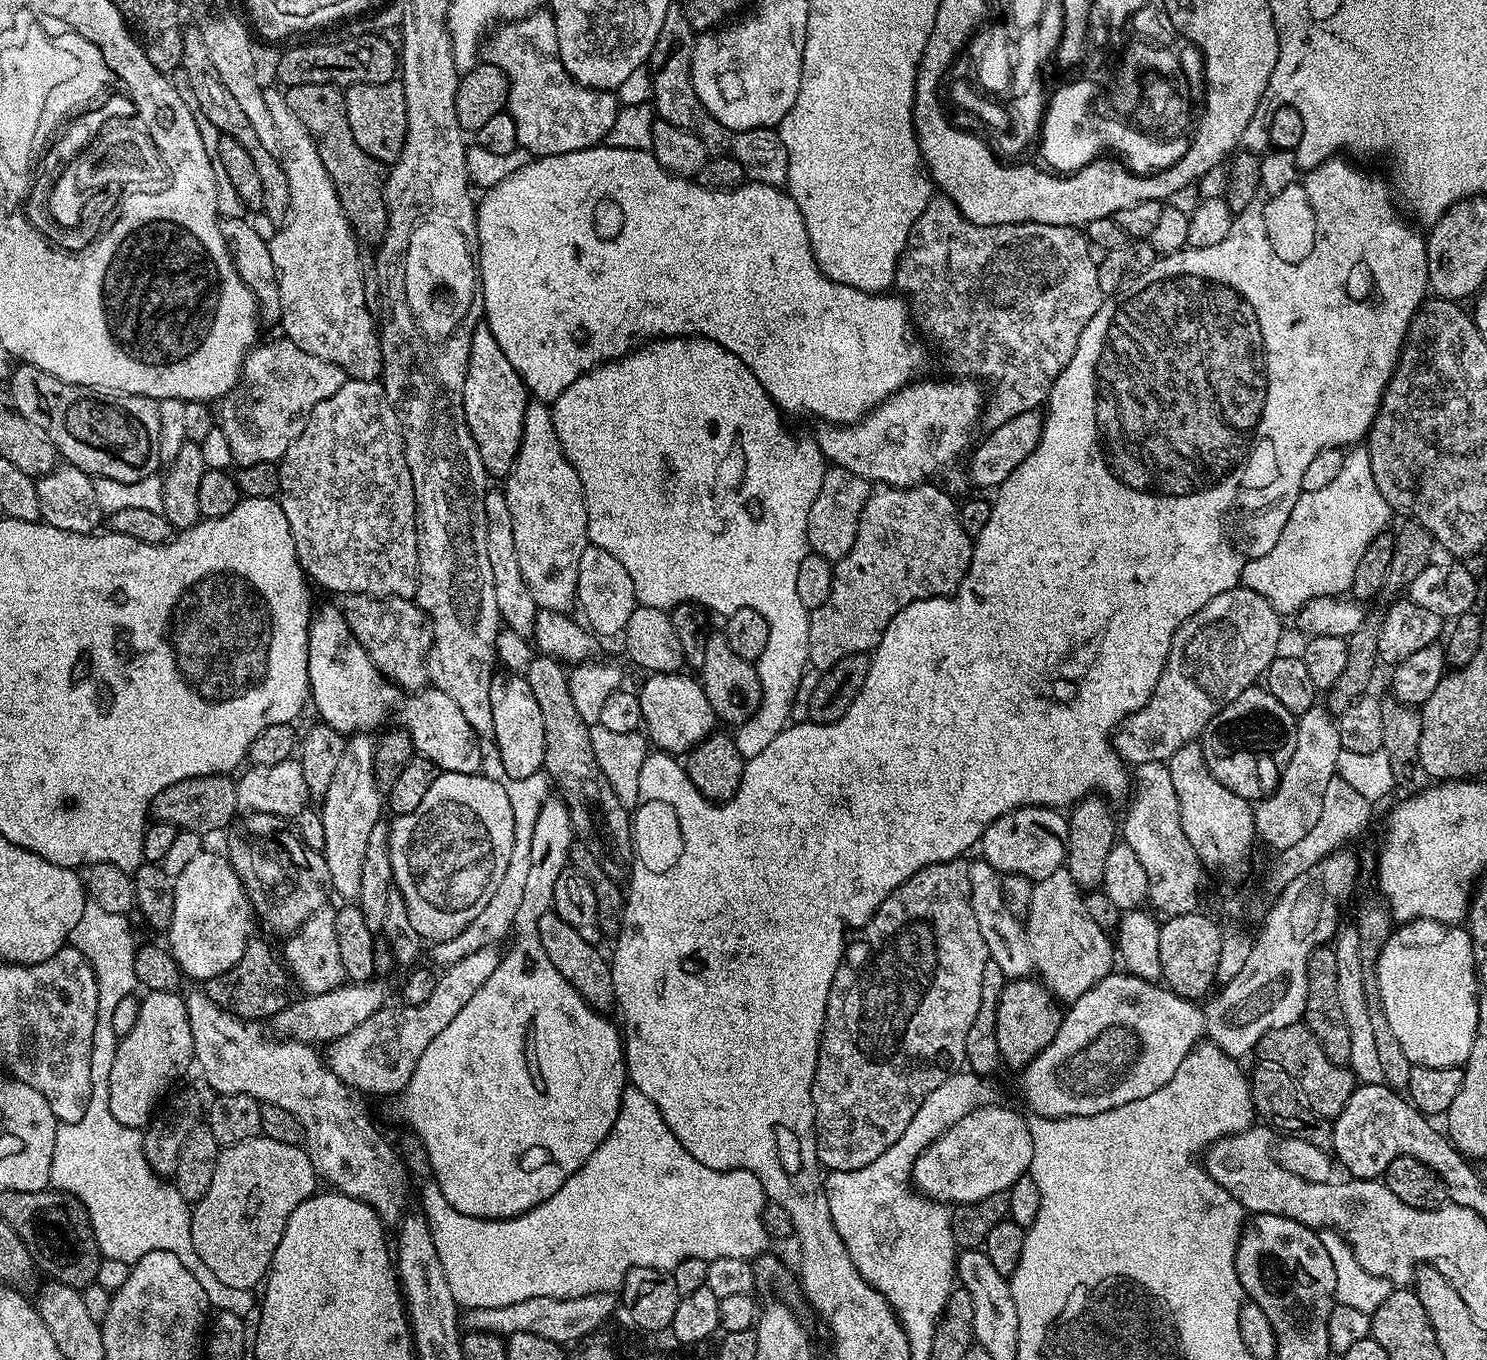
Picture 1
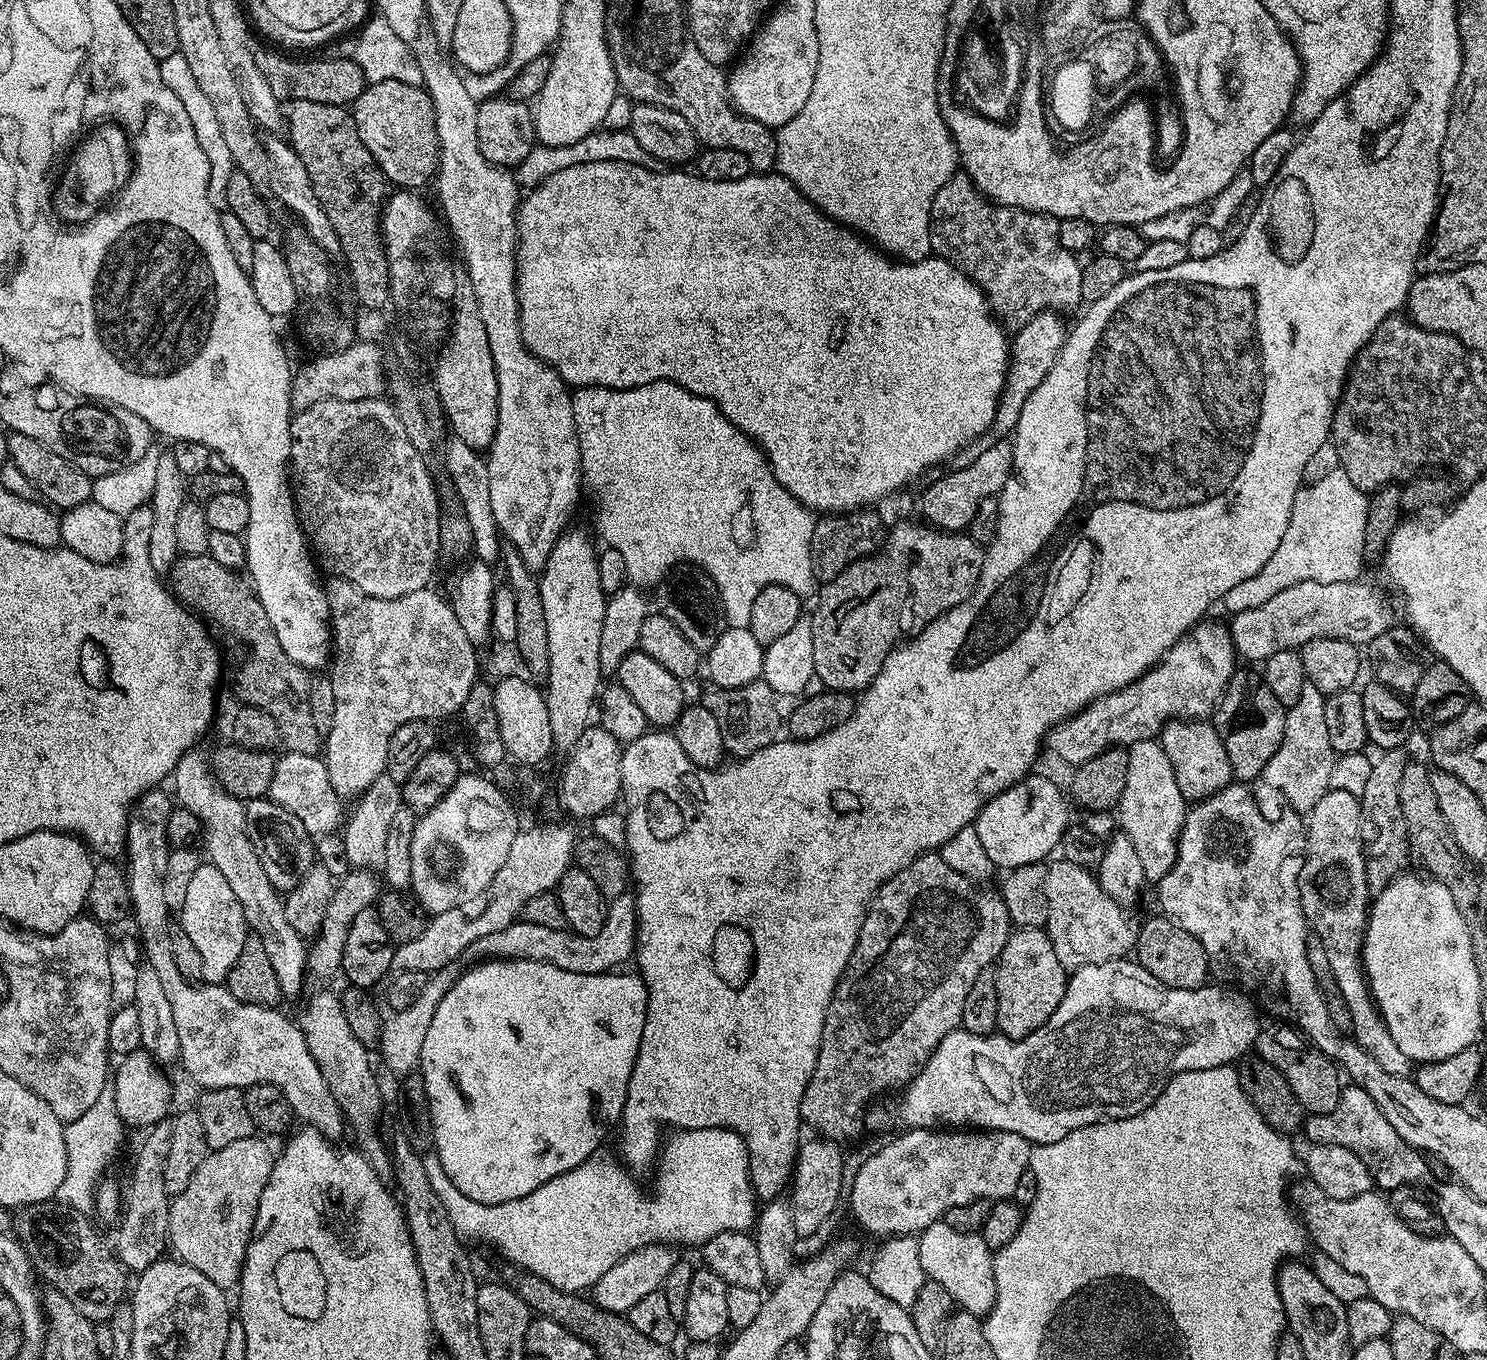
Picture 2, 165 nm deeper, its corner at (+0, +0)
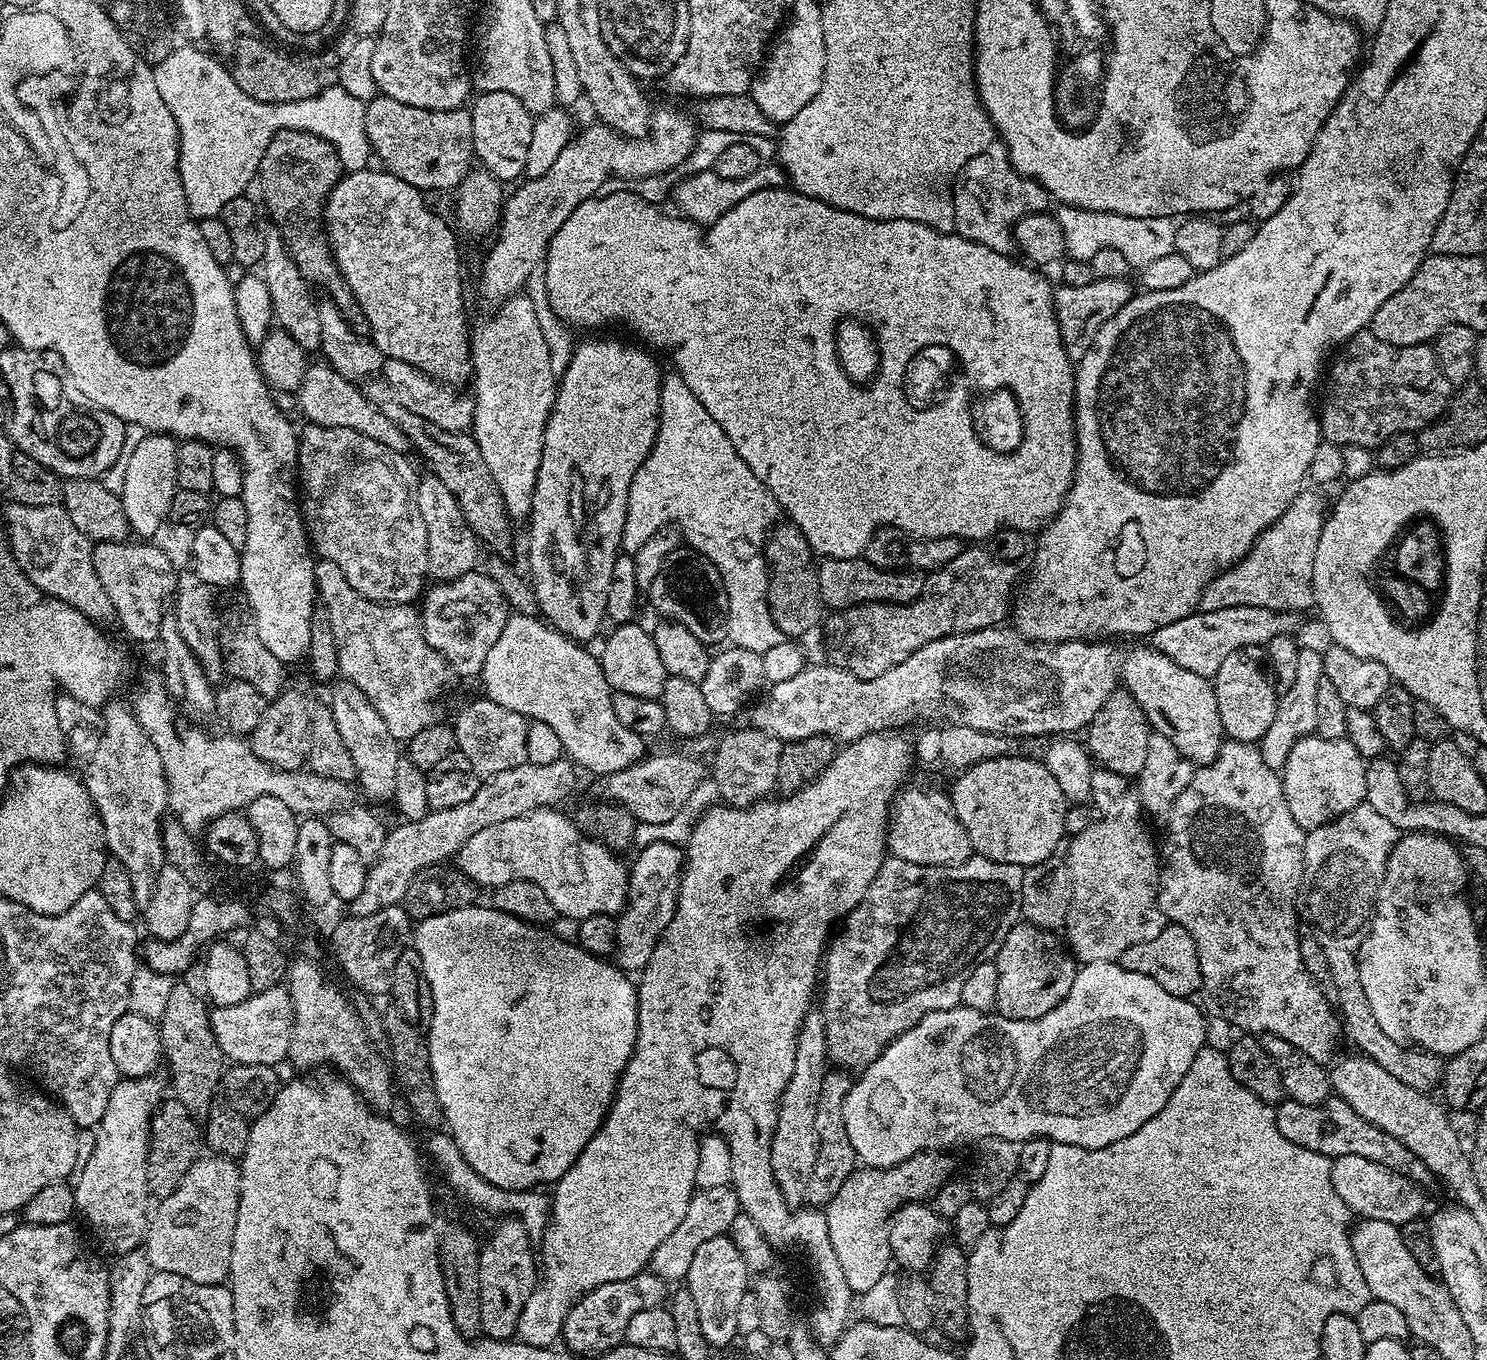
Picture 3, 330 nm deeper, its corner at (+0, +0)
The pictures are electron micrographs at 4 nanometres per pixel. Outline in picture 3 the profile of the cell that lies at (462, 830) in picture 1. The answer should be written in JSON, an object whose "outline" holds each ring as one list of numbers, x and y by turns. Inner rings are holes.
{"outline":[[555,807,539,808,525,816,510,818,506,822,498,822,494,826,486,826,471,836,460,851,454,856,455,867,465,872,477,886,486,886,491,890,506,882,529,880,542,886,546,898,554,902,554,910,571,922,579,922,590,918,590,914,606,914,616,916,628,903,628,874,627,863,623,864,621,857,599,839,585,836,580,831,571,815,563,816,556,812]]}

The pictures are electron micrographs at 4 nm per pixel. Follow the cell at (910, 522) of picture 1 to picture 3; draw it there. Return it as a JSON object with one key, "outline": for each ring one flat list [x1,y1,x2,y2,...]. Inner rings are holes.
{"outline":[[968,546,958,554,958,558,950,558,950,562,946,562,941,568,927,573,923,590,909,604,859,604,853,608,833,611,829,615,832,617,829,620,827,617,822,624,824,648,828,651,827,663,846,668,850,674,869,680,878,678,878,674,886,674,886,670,894,670,894,666,906,662,906,658,910,658,914,650,922,650,922,646,926,646,928,642,997,627,1001,623,1000,619,1009,615,1010,605,1018,588,1016,568,1015,563,995,560,983,547]]}

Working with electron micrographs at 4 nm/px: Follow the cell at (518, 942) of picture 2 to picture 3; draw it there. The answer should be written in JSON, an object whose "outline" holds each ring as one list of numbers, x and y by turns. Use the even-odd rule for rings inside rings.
{"outline":[[658,841,635,854,636,861,631,861,628,874,628,903,616,922,614,953,616,967,629,974,643,972,650,954,654,954,654,946,658,946,666,926,670,926,680,893,680,876,684,873,684,848,679,844]]}

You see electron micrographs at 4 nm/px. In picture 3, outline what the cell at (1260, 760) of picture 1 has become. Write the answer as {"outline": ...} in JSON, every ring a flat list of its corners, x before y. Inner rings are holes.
{"outline":[[1246,646,1242,650,1234,650,1234,654,1226,654,1214,677,1218,718,1222,718,1225,737,1243,744,1256,744,1260,741,1266,730,1270,730,1270,722,1274,722,1276,713,1277,689,1261,661,1260,664,1256,661,1256,655,1258,649,1254,646]]}

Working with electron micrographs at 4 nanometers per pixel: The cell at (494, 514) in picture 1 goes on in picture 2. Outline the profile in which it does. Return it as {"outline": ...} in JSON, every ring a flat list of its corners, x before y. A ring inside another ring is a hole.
{"outline":[[452,436,451,438,448,438,448,441,444,444,444,452,442,448,442,464,444,460,444,468,446,471,448,471,448,476,450,479,452,479,452,486,456,490,457,496,460,498,461,504,464,506,462,508,462,515,467,518,467,520,470,522,470,530,472,531,472,552,474,553,475,559,479,561,479,563,486,564,489,566,495,565,496,563,501,559,502,556,502,537,500,534,500,528,499,526,494,522,494,510,490,510,490,476,488,474,488,462,487,459,481,453,475,452,470,446,466,446,466,442,462,442,462,438,458,438,457,436]]}

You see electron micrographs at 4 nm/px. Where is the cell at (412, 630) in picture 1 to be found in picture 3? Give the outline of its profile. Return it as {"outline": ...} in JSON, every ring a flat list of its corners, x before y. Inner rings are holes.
{"outline":[[317,559,316,595,325,604,337,640,339,675,348,680,382,714,382,722,390,726,390,734,406,742,426,726,441,719,432,699,452,684,454,669,447,658,431,647,424,637,419,611,412,604,380,604,367,600,350,582,337,564]]}

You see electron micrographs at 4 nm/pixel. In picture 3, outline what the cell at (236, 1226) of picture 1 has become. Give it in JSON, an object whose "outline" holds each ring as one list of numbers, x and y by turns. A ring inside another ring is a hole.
{"outline":[[208,1154,203,1158,198,1158,190,1166,190,1170,186,1174,186,1178,182,1178,182,1182,166,1197,159,1201,160,1204,155,1205,154,1215,151,1217,150,1223,147,1226,147,1231,144,1233,142,1241,142,1251,148,1258,148,1263,157,1272,169,1272,170,1274,178,1274,182,1278,190,1278,190,1282,198,1282,199,1284,224,1284,228,1278,230,1270,230,1250,234,1242,234,1222,238,1222,238,1202,240,1201,240,1170,235,1159,227,1156,218,1156]]}

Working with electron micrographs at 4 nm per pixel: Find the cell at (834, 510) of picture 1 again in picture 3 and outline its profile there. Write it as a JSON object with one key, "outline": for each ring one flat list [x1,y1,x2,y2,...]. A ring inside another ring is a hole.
{"outline":[[865,558,855,560,819,561,816,573,818,574,818,590,820,602,825,609,839,610,853,608,859,604,909,604,924,588,925,577,919,571,887,572,876,564,871,564]]}

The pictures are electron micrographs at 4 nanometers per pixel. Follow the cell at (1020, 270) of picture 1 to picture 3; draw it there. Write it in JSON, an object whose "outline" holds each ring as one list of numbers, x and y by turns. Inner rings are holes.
{"outline":[[1003,143,989,144,982,154,974,154,952,182,955,235,977,240,995,252,1011,253,1014,248,1014,229,1018,221,1032,212,1049,207,1050,197,1036,180,1022,175,1010,162]]}

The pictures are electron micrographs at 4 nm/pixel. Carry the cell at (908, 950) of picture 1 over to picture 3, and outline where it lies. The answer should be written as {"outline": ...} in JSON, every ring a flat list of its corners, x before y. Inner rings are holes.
{"outline":[[973,854,969,860,961,864,934,862,930,866,906,862,894,855,885,858,878,874,874,874,874,882,870,882,862,902,858,902,858,906,854,906,852,913,847,916,842,927,835,933,822,961,822,996,824,992,824,1001,820,1005,818,1004,818,1011,821,1018,824,1019,829,1061,840,1070,853,1070,852,1068,863,1070,868,1065,873,1064,903,1032,910,1030,922,1018,926,1018,926,1014,961,1007,960,995,962,994,962,986,966,983,966,977,974,971,974,966,987,960,995,961,1002,942,1006,942,1006,934,1010,934,1012,927,1021,919,1020,903,1022,902,1023,877,1024,868,1021,865,988,860,979,854]]}

